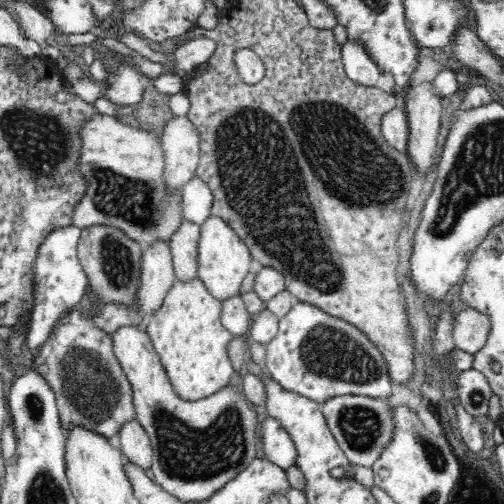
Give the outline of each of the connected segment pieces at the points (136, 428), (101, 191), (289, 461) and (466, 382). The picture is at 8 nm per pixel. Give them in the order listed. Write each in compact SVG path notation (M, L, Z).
M130 420L118 428L120 451L133 466L145 470L151 468L151 440L145 428L137 421Z
M102 114L83 128L83 139L82 170L88 176L90 189L84 202L76 208L75 226L80 230L91 230L94 227L116 228L142 248L156 248L160 244L168 247L172 236L187 220L183 210L183 187L168 183L162 135L156 130L144 130L142 127L138 129L118 121L117 117Z
M268 417L263 421L262 443L266 456L284 470L297 466L298 446L278 419Z
M472 367L462 371L457 383L459 399L470 414L479 416L490 412L491 400L495 394L490 380L480 369Z

